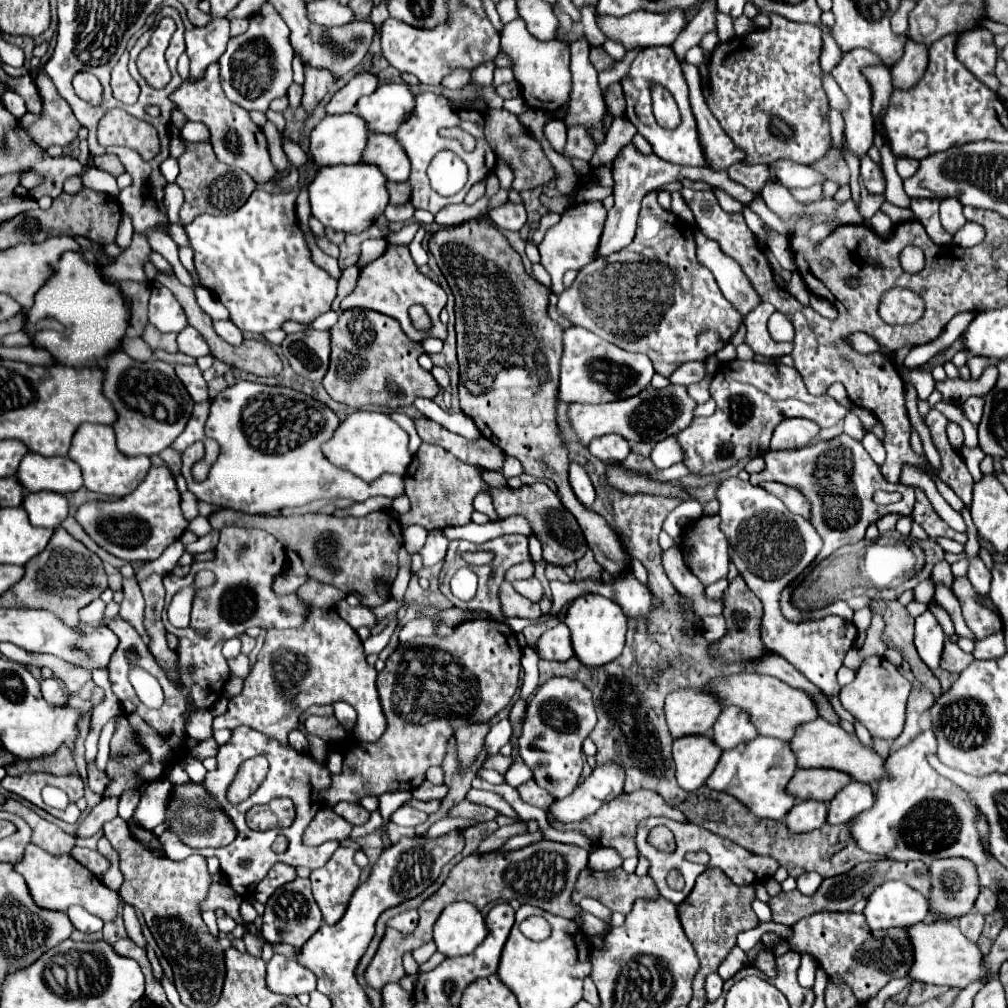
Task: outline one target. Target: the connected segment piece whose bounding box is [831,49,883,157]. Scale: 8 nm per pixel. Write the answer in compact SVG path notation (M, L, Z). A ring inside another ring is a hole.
M853 49L849 53L843 55L841 63L831 71L831 75L835 77L835 81L839 83L841 91L847 95L849 99L849 109L843 115L845 119L845 137L849 147L861 157L867 153L867 149L873 145L873 131L875 131L875 119L871 113L871 101L873 101L873 91L869 81L863 75L863 67L875 67L875 65L883 65L883 61L871 53L871 51L863 51L863 49Z

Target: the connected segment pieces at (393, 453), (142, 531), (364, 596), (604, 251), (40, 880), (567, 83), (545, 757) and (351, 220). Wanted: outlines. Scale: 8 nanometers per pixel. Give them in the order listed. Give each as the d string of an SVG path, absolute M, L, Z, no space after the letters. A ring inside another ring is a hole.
M355 411L345 421L339 423L339 427L335 429L335 435L321 445L321 451L323 455L327 455L327 459L333 465L347 469L353 475L361 477L363 481L371 483L383 473L403 475L407 471L411 463L407 441L409 441L407 433L397 423L393 423L385 413Z
M151 467L143 483L123 499L87 501L79 505L75 521L99 547L123 561L157 559L167 549L167 545L181 537L187 527L187 521L183 519L179 507L179 491L167 467Z
M217 509L209 517L213 529L221 527L259 527L269 531L287 551L299 553L307 575L319 583L339 587L347 595L353 593L361 599L361 605L375 608L385 603L375 593L375 579L395 579L397 575L397 551L403 543L403 535L397 519L387 511L369 513L361 519L357 517L335 517L323 513L305 513L305 515L247 515L231 509Z
M625 145L621 155L619 155L619 159L615 159L615 167L613 167L613 181L615 181L613 197L615 197L615 205L613 205L613 209L607 215L603 237L601 237L601 243L599 243L599 249L597 249L597 257L607 257L607 255L611 255L611 253L615 253L619 249L625 249L631 243L631 239L635 235L635 223L637 223L641 199L643 199L645 193L661 189L661 187L665 187L669 183L681 183L683 179L691 179L691 181L699 179L699 181L709 183L715 189L721 189L723 185L729 185L729 191L725 191L725 193L729 193L731 197L739 199L745 205L755 195L745 185L735 183L733 179L729 179L727 171L713 171L713 169L707 169L707 167L703 167L703 169L701 167L679 167L675 163L665 163L657 155L641 155L639 151L635 151L633 145Z
M29 845L25 849L25 855L19 863L15 863L15 871L25 877L25 883L29 887L29 895L35 899L37 905L43 909L53 909L53 911L67 911L71 905L81 905L89 913L97 915L105 923L115 921L117 909L119 909L119 893L111 891L105 887L87 867L77 863L71 855L61 855L53 857L45 853L37 845Z
M515 19L503 27L501 49L513 59L515 79L521 85L521 93L531 109L557 111L563 103L569 101L571 93L570 48L569 44L553 39L542 42L529 35L523 19Z
M555 677L533 693L527 705L523 735L519 739L519 753L525 765L533 771L533 779L537 781L537 785L555 799L571 795L571 791L577 787L583 769L581 743L591 733L595 723L597 715L591 691L575 679Z
M333 165L319 169L317 177L309 183L311 215L317 217L323 227L331 227L343 233L365 231L387 207L389 195L385 189L385 177L375 165Z

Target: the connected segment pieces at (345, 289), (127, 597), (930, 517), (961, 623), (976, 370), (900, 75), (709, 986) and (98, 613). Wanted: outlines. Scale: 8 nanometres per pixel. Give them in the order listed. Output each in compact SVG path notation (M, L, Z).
M351 265L347 269L343 269L343 275L339 279L339 289L337 289L337 297L333 301L333 311L339 311L339 303L343 297L347 297L347 293L351 293L355 289L355 283L357 283L357 277L359 277L359 269L357 265Z
M135 577L123 579L123 603L121 603L119 615L125 621L129 621L139 631L139 635L143 635L145 643L149 643L149 639L145 635L145 627L143 627L143 607L145 607L145 603L143 603L143 595L137 585L137 579Z
M917 491L917 503L915 503L915 509L913 509L913 521L919 523L929 537L949 537L953 541L959 541L959 543L967 543L967 535L965 533L959 533L959 531L953 531L931 507L929 499L925 497L923 491Z
M938 584L934 593L935 600L949 613L959 637L973 639L973 633L966 627L960 603L952 591L943 584Z
M973 356L967 361L967 366L971 371L971 379L978 379L984 369L991 364L991 360L983 356Z
M907 41L905 55L891 67L891 81L893 89L907 91L919 83L927 69L927 47L919 45L915 41Z
M717 973L707 975L709 979L705 981L705 995L707 995L707 1003L713 1003L719 995L721 995L721 987L723 987L723 979Z
M95 599L93 603L89 603L87 607L83 607L79 611L79 619L83 623L95 623L95 621L101 621L103 619L103 609L105 609L105 603L101 599Z

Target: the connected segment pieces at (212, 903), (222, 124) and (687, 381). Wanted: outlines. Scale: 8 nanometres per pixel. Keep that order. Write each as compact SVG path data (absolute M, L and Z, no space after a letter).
M211 885L209 887L209 895L207 901L203 905L199 905L199 911L215 911L215 909L225 909L225 913L229 917L235 917L235 921L239 921L239 925L243 923L241 915L239 915L239 903L243 899L239 895L235 895L235 891L229 885Z
M213 63L207 67L205 77L191 83L191 81L183 81L183 85L173 91L169 95L169 99L177 105L177 109L189 119L189 121L199 121L205 123L209 133L211 133L211 145L215 149L215 155L221 163L227 163L235 169L243 169L245 173L249 173L259 185L269 183L271 179L275 179L279 175L279 171L275 169L275 165L271 163L269 151L267 151L267 141L265 135L261 131L261 127L257 127L249 113L231 103L219 83L219 63Z
M691 361L691 363L683 363L671 377L671 383L679 383L679 385L691 385L697 383L705 377L705 361Z

